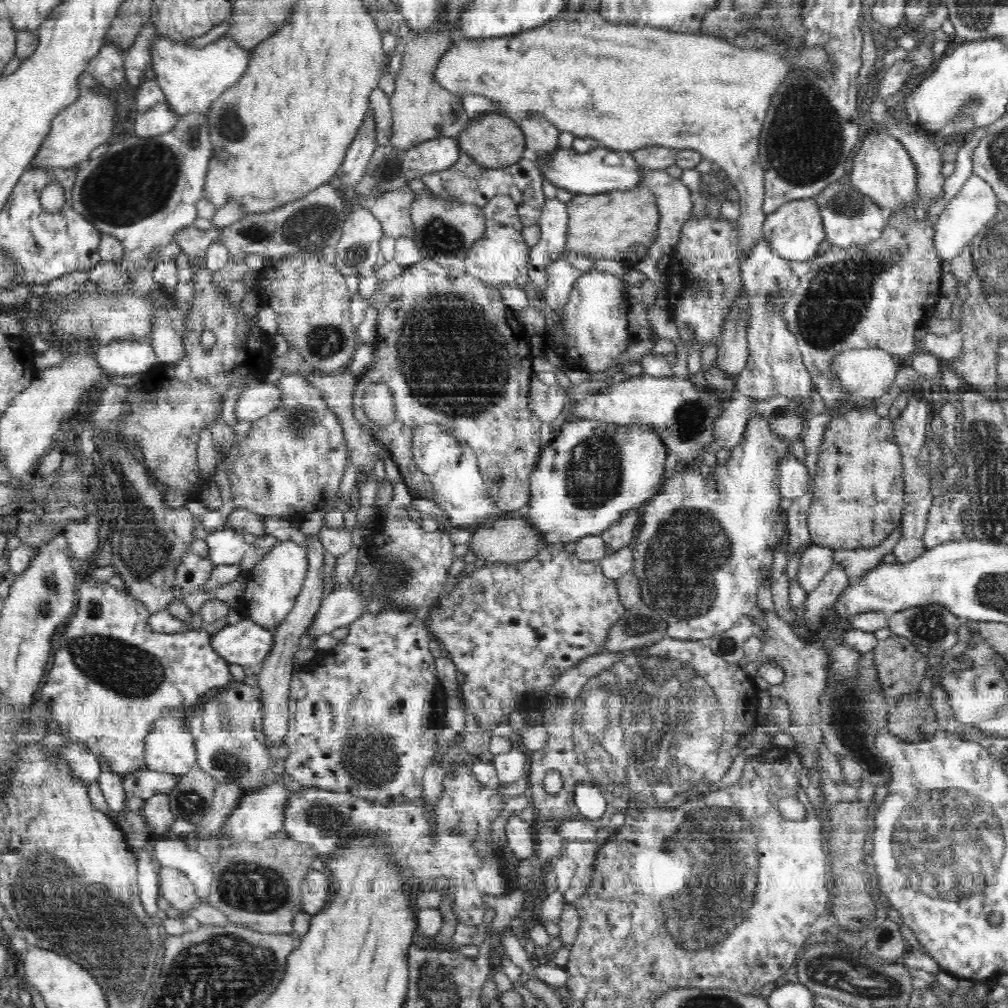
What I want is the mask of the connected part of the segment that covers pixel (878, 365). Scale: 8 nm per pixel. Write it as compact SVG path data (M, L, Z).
M864 348L842 352L835 360L833 371L838 373L837 380L842 381L843 391L846 394L853 394L860 403L865 403L868 400L880 398L890 390L901 366L898 360L894 360L894 355L883 349Z

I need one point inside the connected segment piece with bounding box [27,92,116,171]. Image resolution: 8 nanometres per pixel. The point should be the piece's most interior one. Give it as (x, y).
(88, 122)

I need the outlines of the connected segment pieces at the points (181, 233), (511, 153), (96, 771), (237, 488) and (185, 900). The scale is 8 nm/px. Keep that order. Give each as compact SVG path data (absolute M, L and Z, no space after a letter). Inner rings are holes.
M192 223L176 232L172 240L176 250L188 254L191 264L195 264L205 256L206 249L212 242L219 242L220 231L218 228L200 230Z
M498 112L477 115L456 137L459 152L470 155L478 164L485 168L502 168L522 158L527 148L526 139L518 122Z
M74 740L67 742L63 748L58 747L54 750L60 752L60 755L71 764L72 774L84 782L84 785L97 781L105 769L100 765L94 752L90 752L86 745Z
M286 374L285 377L275 381L277 382L273 386L279 390L277 407L252 422L254 430L248 436L248 440L240 442L240 446L238 444L226 446L224 454L220 454L220 460L224 458L230 472L234 505L261 517L283 518L321 510L334 498L346 468L346 444L344 444L342 425L315 386L296 374Z
M161 867L159 882L161 897L165 898L179 912L188 913L190 909L201 902L192 881L181 870Z

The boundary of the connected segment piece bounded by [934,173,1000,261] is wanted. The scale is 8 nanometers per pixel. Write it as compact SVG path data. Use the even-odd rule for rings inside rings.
M973 173L963 184L958 194L950 200L946 208L941 212L936 223L935 248L938 249L942 260L951 261L961 250L970 246L971 240L980 234L983 227L995 218L999 209L999 200L995 191L983 177Z

